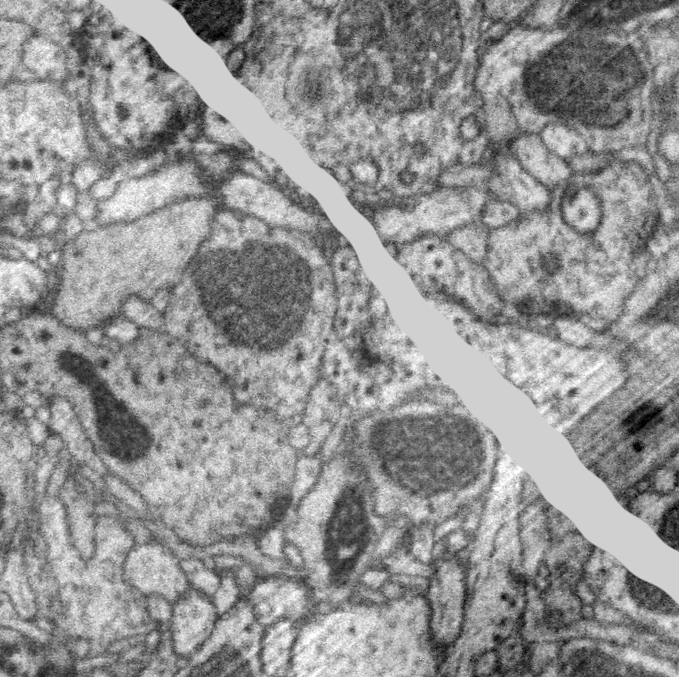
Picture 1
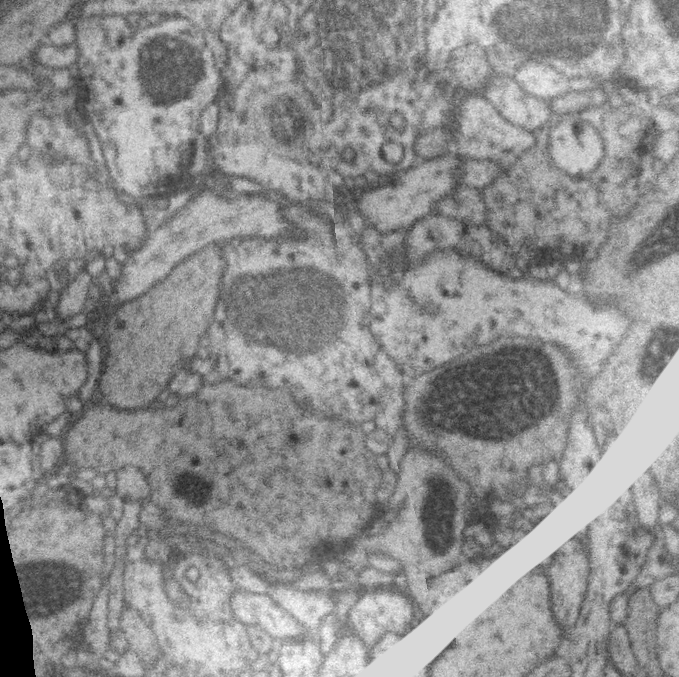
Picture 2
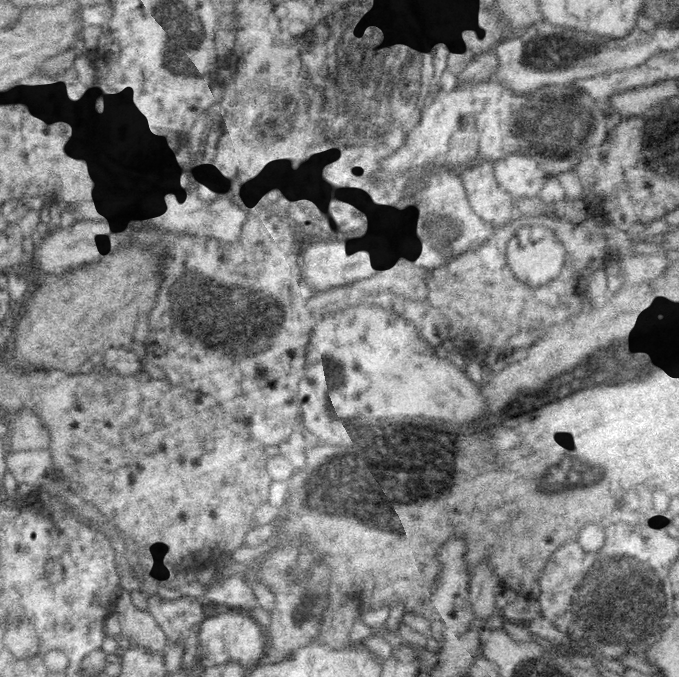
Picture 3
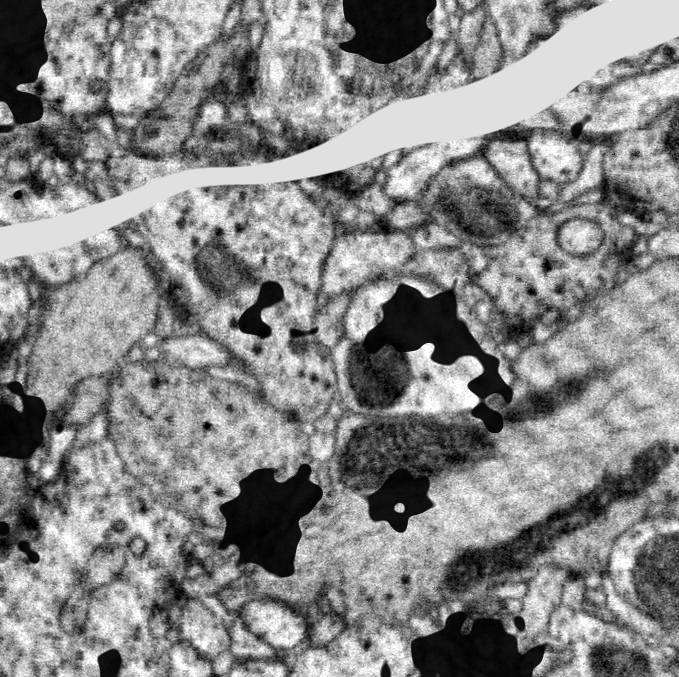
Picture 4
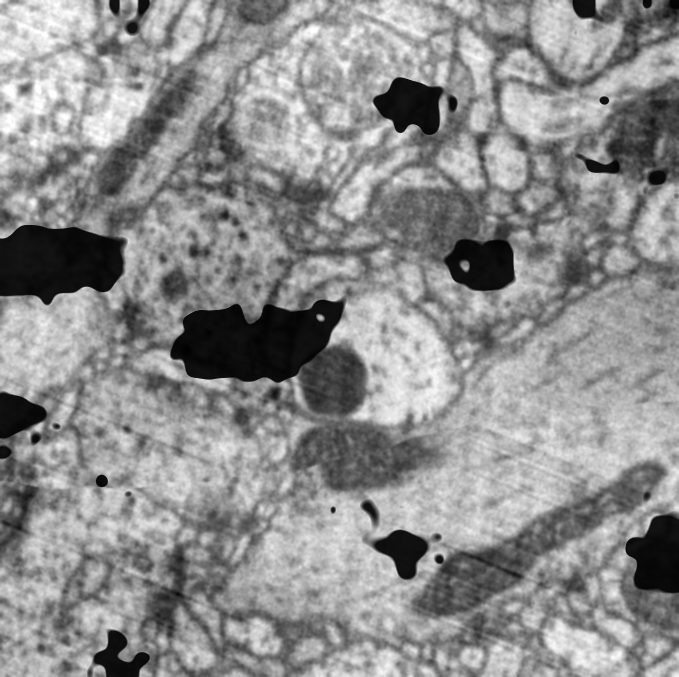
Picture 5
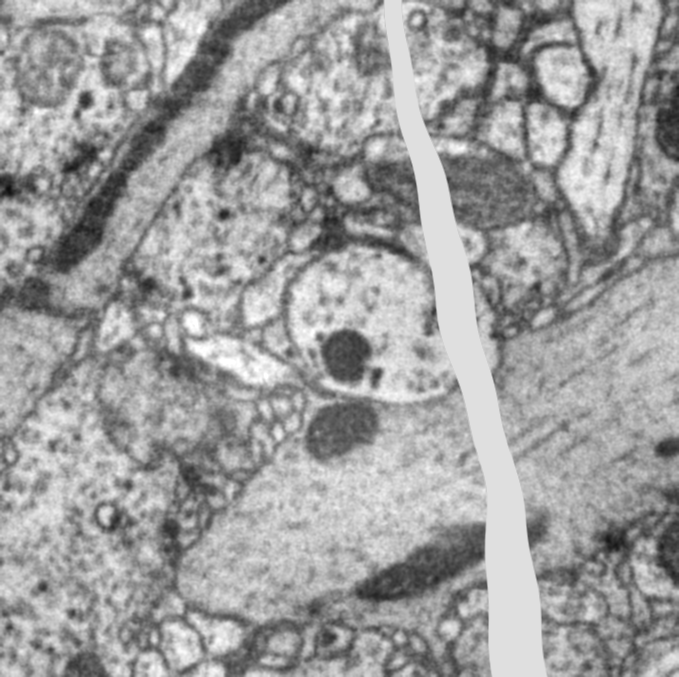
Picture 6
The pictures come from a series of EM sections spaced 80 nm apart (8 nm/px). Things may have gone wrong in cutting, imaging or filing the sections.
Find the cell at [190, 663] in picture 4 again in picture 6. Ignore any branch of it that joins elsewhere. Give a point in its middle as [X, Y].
[151, 675]

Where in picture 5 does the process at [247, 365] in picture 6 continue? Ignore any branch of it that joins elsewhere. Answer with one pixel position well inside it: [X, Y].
[176, 367]

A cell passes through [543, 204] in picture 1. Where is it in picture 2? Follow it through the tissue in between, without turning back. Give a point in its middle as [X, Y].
[483, 126]

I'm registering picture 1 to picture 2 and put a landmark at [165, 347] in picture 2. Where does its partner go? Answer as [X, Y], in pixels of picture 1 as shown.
[120, 289]

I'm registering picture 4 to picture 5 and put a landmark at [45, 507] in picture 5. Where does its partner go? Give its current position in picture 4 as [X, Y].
[58, 500]

